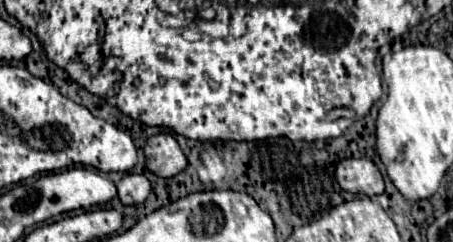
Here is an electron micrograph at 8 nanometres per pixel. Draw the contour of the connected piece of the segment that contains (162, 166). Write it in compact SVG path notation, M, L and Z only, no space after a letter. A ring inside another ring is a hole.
M159 133L147 139L145 145L147 169L159 177L173 177L187 167L187 157L179 143L169 133Z

